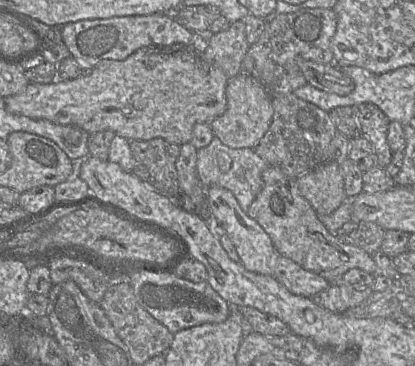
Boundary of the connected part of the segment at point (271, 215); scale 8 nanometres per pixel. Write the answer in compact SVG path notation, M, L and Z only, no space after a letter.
M271 165L263 171L262 179L263 188L250 205L247 214L269 235L279 255L320 275L331 285L339 283L343 275L352 268L372 275L380 273L372 255L340 241L336 234L327 230L315 209L300 194L296 179L288 178L280 168Z

